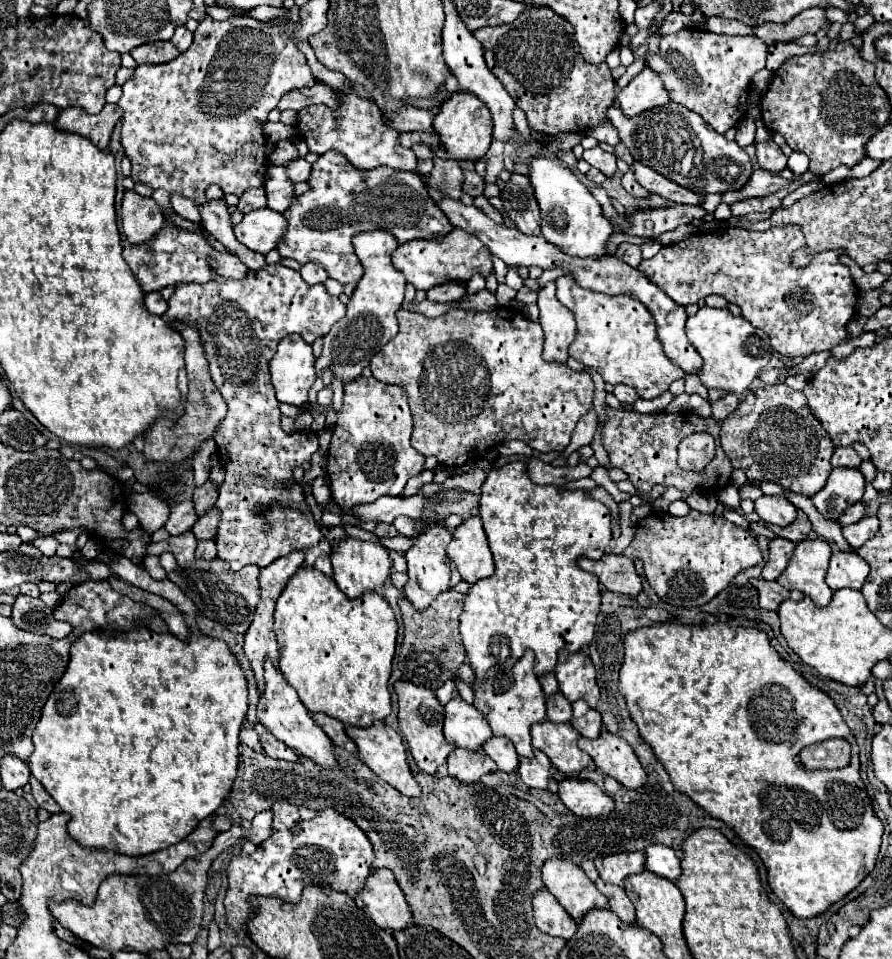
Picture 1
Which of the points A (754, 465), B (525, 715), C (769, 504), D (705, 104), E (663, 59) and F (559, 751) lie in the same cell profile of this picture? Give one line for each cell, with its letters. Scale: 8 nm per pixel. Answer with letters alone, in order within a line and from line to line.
A
B
C
D E
F

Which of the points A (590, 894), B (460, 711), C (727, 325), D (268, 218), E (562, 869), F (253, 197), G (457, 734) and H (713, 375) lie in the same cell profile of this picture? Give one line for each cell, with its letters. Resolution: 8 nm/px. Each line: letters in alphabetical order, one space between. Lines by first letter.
A E
B G
C H
D
F

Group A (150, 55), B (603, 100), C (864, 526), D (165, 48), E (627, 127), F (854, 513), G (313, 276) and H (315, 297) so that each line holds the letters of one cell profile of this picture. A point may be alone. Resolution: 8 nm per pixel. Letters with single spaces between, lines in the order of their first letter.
A D
B
C
E
F
G
H

